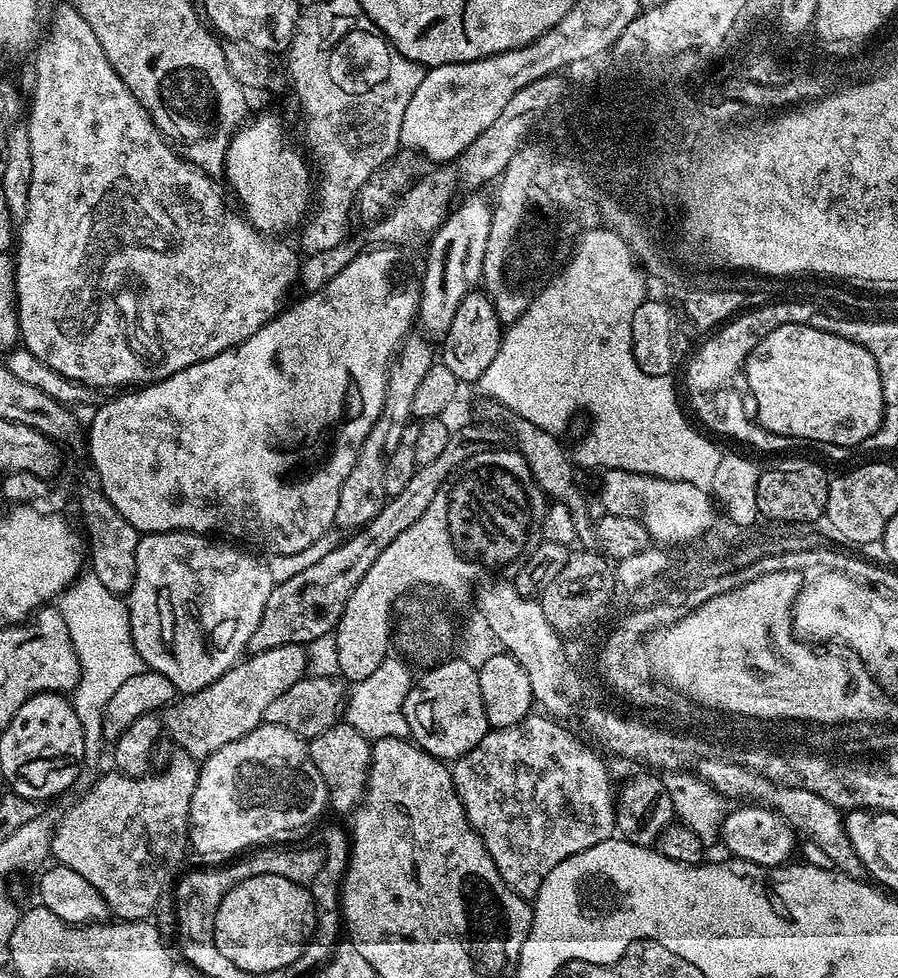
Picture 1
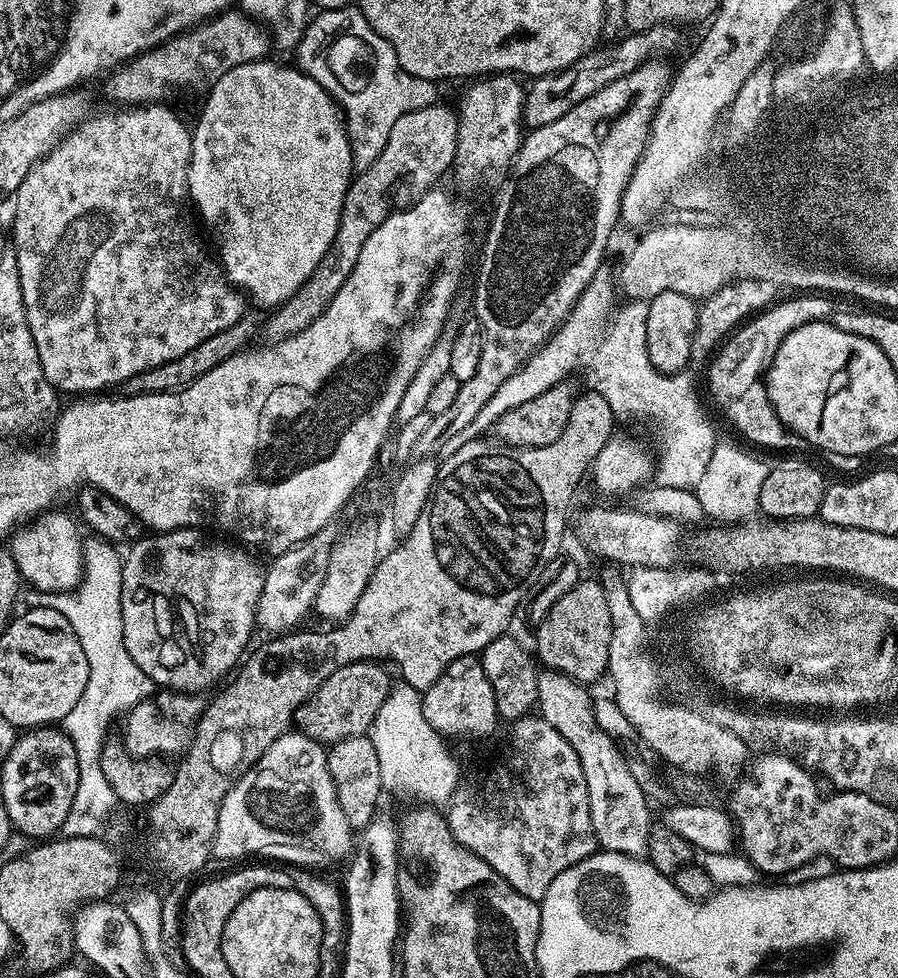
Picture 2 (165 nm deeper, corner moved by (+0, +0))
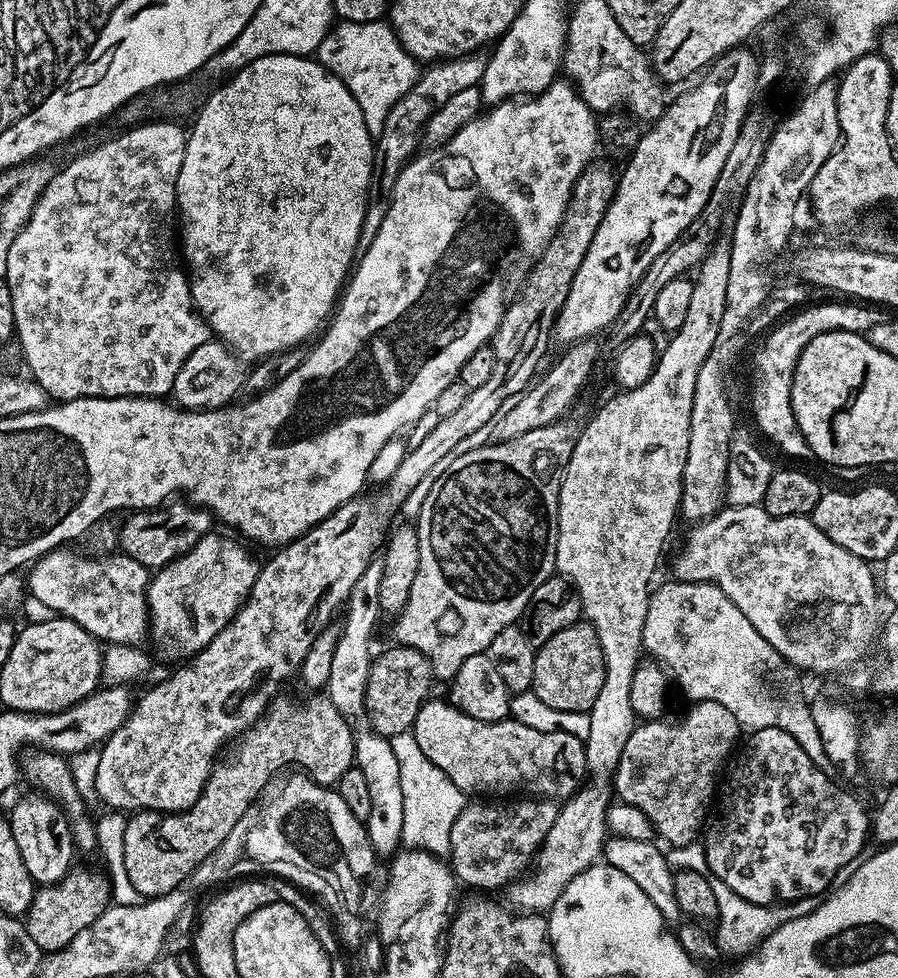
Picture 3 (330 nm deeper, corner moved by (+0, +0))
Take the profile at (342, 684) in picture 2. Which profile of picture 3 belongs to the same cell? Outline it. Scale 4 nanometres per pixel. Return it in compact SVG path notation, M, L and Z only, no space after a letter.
M403 646L391 647L373 659L364 699L366 720L372 731L389 738L411 729L418 718L418 710L429 699L431 692L428 691L434 685L432 667L422 653Z

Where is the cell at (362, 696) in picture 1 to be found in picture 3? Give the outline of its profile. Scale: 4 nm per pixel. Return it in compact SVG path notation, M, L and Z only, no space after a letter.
M411 731L391 737L394 759L398 762L398 774L402 778L402 834L403 847L408 850L429 852L444 858L450 853L450 830L462 814L466 793L459 789L426 754L413 738Z

